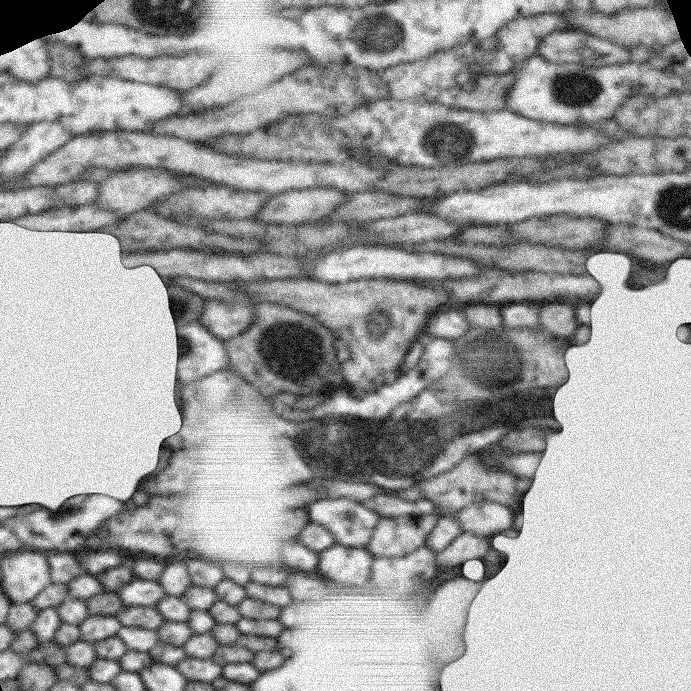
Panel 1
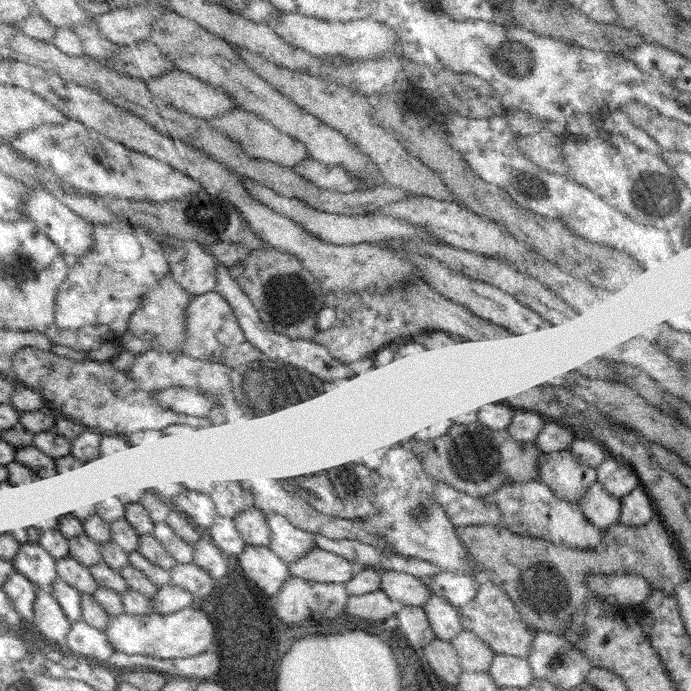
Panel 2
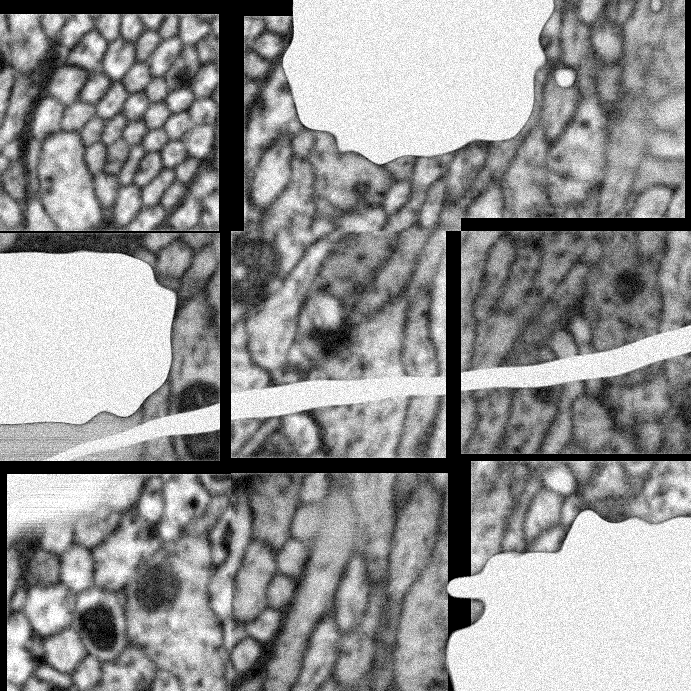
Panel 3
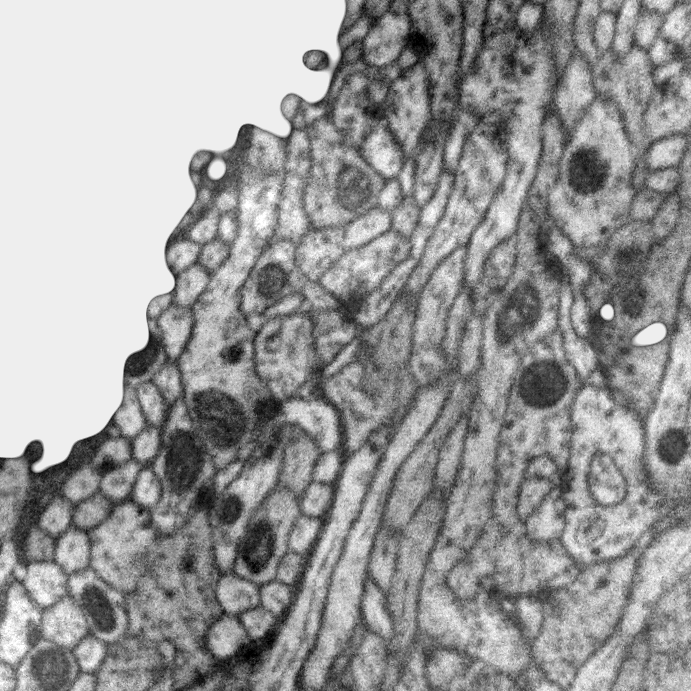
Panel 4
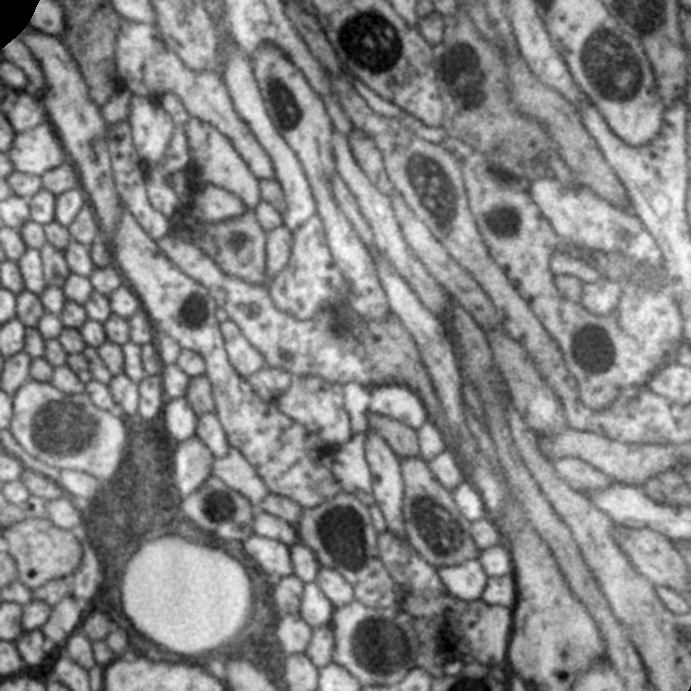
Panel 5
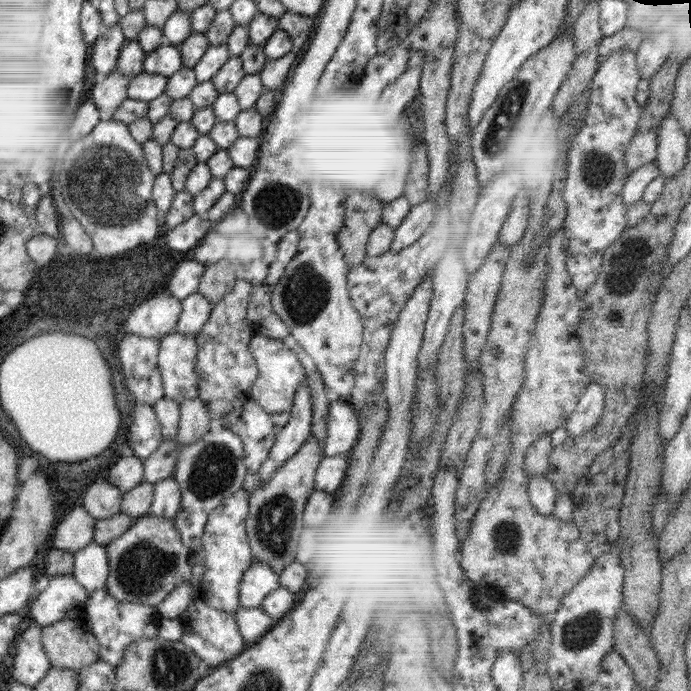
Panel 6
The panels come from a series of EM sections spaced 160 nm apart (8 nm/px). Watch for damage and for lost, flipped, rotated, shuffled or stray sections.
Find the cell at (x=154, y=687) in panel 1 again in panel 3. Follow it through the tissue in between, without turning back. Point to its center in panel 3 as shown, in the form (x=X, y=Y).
(x=122, y=55)

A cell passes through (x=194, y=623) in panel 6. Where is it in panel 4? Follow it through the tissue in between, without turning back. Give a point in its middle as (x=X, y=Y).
(x=226, y=638)

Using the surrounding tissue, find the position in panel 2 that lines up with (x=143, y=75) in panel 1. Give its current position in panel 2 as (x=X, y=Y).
(x=297, y=6)

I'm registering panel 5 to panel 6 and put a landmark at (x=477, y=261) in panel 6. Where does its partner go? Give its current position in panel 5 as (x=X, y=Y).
(x=366, y=191)

